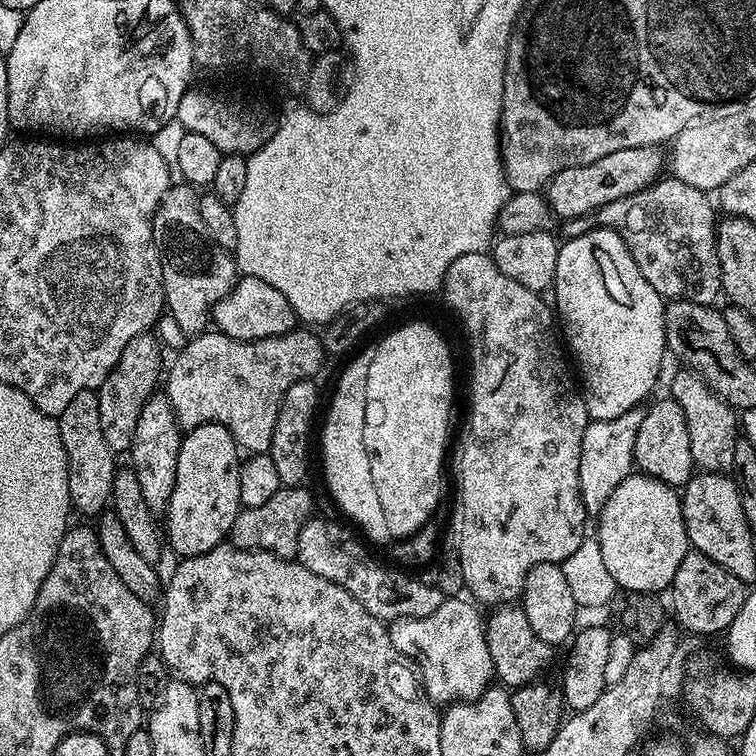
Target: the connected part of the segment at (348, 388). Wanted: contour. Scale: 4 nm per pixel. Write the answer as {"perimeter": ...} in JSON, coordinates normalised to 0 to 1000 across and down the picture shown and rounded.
{"perimeter":[[[483,463],[472,476],[460,481],[460,488],[444,508],[444,520],[434,534],[434,546],[427,546],[429,567],[421,571],[421,593],[429,607],[429,640],[439,661],[497,720],[515,718],[520,713],[516,696],[511,696],[511,679],[500,664],[500,648],[495,648],[495,632],[489,632],[489,606],[481,589],[484,558],[484,495],[492,478],[491,464]]]}

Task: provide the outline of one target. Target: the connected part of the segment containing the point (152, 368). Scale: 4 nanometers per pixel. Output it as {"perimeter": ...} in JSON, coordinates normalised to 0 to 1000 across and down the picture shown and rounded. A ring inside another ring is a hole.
{"perimeter":[[[200,438],[189,439],[183,447],[172,447],[172,452],[167,452],[167,463],[161,463],[161,474],[156,474],[151,489],[146,489],[140,505],[135,505],[130,516],[130,553],[135,557],[140,590],[146,590],[151,601],[168,599],[173,594],[188,537],[193,537],[193,532],[208,517],[206,507],[210,503],[213,507],[212,466],[214,467],[214,456]]]}

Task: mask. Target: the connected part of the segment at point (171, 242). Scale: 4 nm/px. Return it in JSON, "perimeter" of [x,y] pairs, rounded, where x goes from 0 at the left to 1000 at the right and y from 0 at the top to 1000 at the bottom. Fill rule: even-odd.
{"perimeter":[[[233,241],[214,262],[201,295],[204,320],[212,337],[221,411],[241,431],[249,447],[262,444],[278,429],[280,406],[312,377],[315,356],[308,335],[278,315],[267,294],[265,259],[258,247]]]}

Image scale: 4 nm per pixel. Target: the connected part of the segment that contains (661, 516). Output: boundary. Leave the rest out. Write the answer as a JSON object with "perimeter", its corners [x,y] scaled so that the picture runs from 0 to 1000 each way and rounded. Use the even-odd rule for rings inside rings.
{"perimeter":[[[851,627],[829,630],[807,653],[807,664],[791,680],[791,713],[816,779],[864,786],[888,779],[892,759],[897,759],[902,738],[913,729],[901,660],[896,647]]]}

